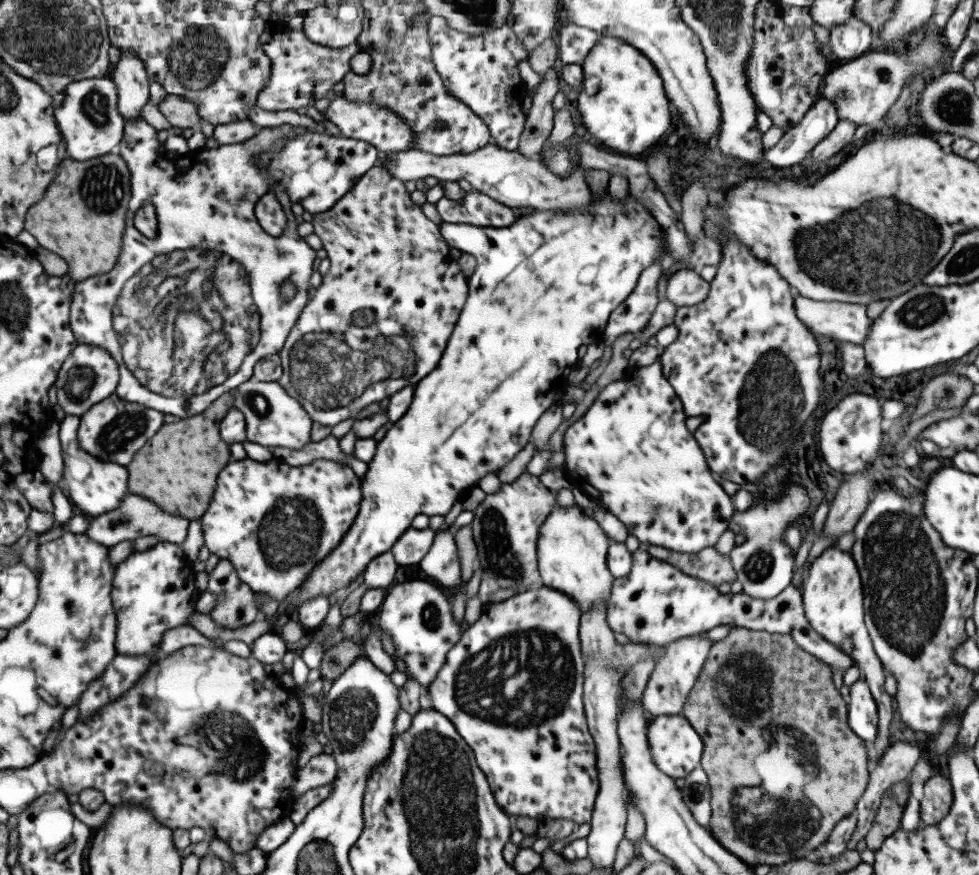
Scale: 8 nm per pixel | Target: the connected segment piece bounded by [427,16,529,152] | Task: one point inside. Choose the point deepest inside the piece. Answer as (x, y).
(481, 70)

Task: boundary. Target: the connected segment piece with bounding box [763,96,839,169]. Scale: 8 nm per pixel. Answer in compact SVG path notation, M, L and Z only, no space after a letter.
M818 97L797 125L783 133L769 150L764 150L763 161L781 169L798 164L805 155L829 135L838 123L833 102Z

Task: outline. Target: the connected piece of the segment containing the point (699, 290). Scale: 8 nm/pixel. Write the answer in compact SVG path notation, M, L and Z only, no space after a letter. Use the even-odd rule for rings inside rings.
M683 269L668 276L664 296L677 307L693 306L707 296L708 288L708 282L695 271Z

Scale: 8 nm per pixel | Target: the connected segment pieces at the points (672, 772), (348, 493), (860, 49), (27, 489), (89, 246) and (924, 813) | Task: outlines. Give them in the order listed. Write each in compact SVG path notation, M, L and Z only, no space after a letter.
M663 714L649 718L646 728L647 743L651 760L663 774L673 779L684 779L693 768L699 765L702 742L689 721L681 714Z
M245 457L230 462L218 473L209 508L198 516L203 546L219 559L228 560L241 582L253 593L262 592L282 602L298 588L307 575L320 564L353 524L359 510L360 480L344 464L315 459L303 466L289 466L280 457L257 462Z
M849 16L843 24L832 26L829 32L831 55L841 60L857 58L875 46L869 26L854 16Z
M41 470L24 471L16 481L18 489L27 497L34 509L54 514L53 495L55 489Z
M117 151L103 157L78 161L67 158L60 162L59 178L55 178L55 186L47 190L47 198L35 204L26 216L26 230L42 247L57 252L69 264L69 275L76 282L111 273L123 252L123 234L125 234L125 216L130 209L132 198L132 174L127 162Z
M933 774L923 784L923 797L919 801L921 825L934 825L943 818L952 803L952 788L948 778Z

